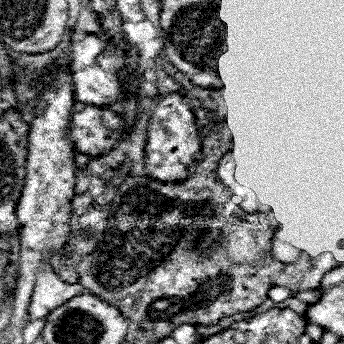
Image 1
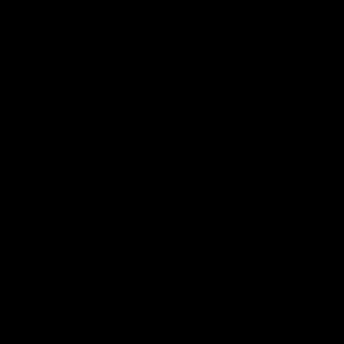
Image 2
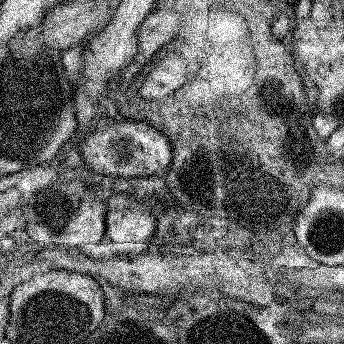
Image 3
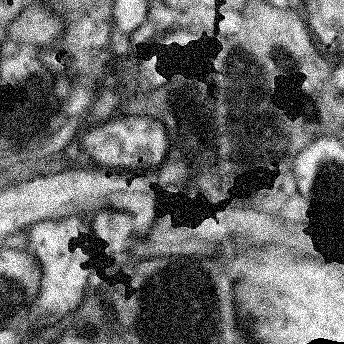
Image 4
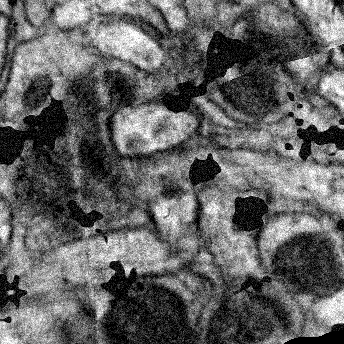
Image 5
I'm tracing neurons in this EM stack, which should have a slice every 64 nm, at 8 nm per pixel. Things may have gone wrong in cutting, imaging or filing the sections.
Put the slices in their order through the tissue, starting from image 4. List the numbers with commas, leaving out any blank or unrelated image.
4, 5, 1, 3

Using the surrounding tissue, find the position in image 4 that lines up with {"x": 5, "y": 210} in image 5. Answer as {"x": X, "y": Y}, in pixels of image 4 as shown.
{"x": 299, "y": 166}

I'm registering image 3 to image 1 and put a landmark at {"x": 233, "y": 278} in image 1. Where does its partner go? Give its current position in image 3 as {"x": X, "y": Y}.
{"x": 265, "y": 79}

